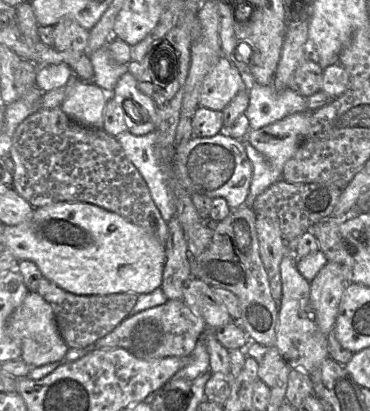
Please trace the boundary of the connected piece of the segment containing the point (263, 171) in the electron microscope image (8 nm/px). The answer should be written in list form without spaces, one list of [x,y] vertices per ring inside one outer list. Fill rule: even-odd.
[[[242,140],[252,164],[252,178],[248,195],[241,206],[252,208],[254,200],[270,185],[282,179],[281,171],[272,166],[249,142]]]

